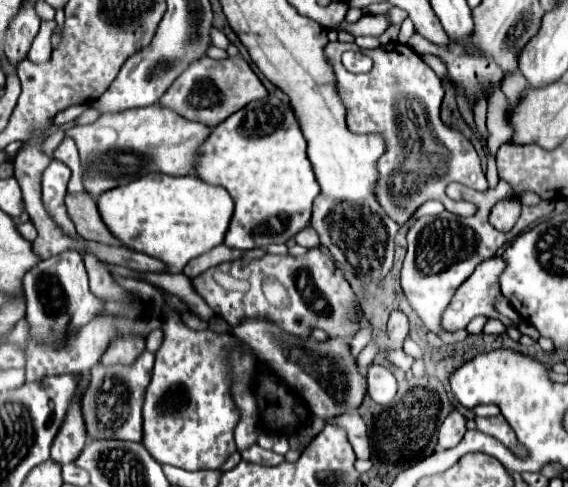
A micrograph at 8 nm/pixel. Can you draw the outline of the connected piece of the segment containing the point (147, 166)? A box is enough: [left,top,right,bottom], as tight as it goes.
[66,103,212,197]

